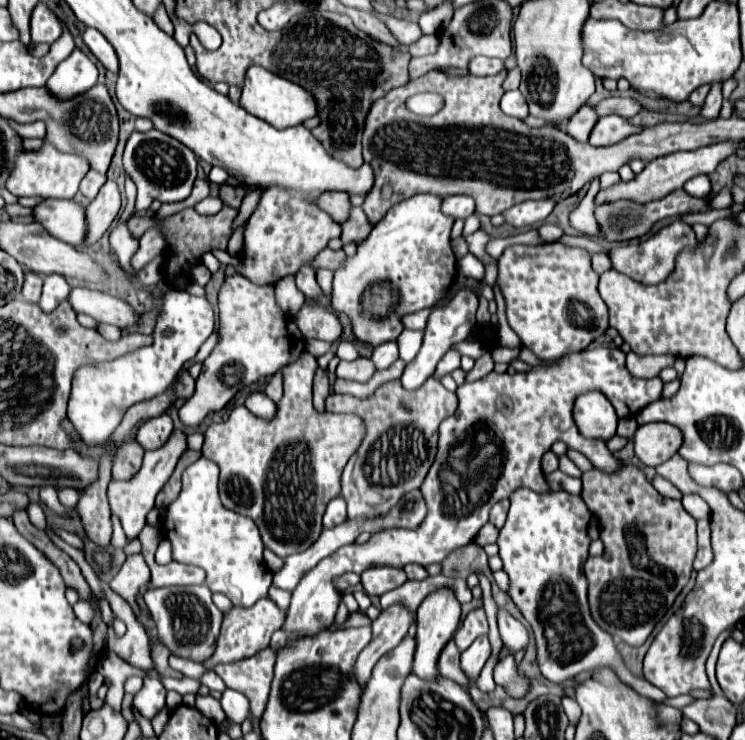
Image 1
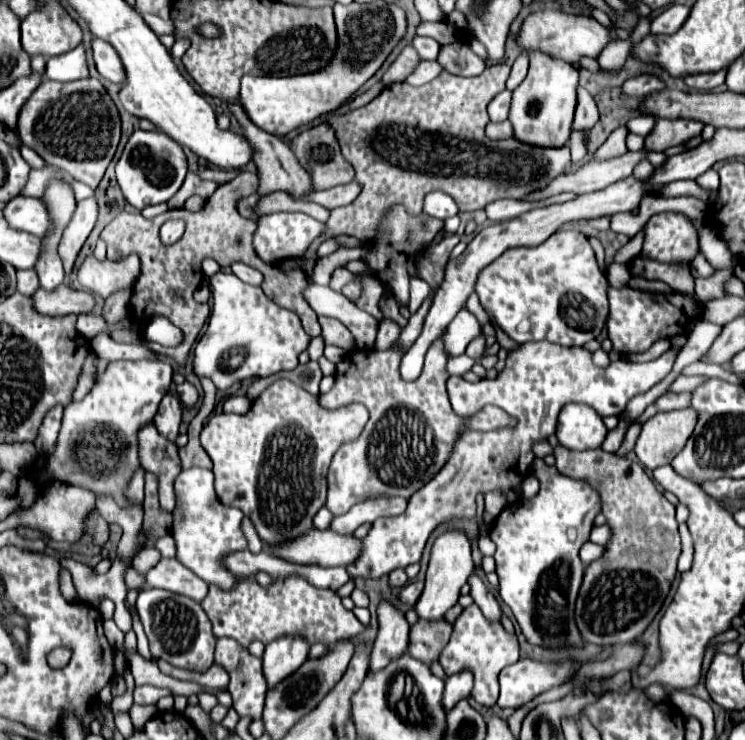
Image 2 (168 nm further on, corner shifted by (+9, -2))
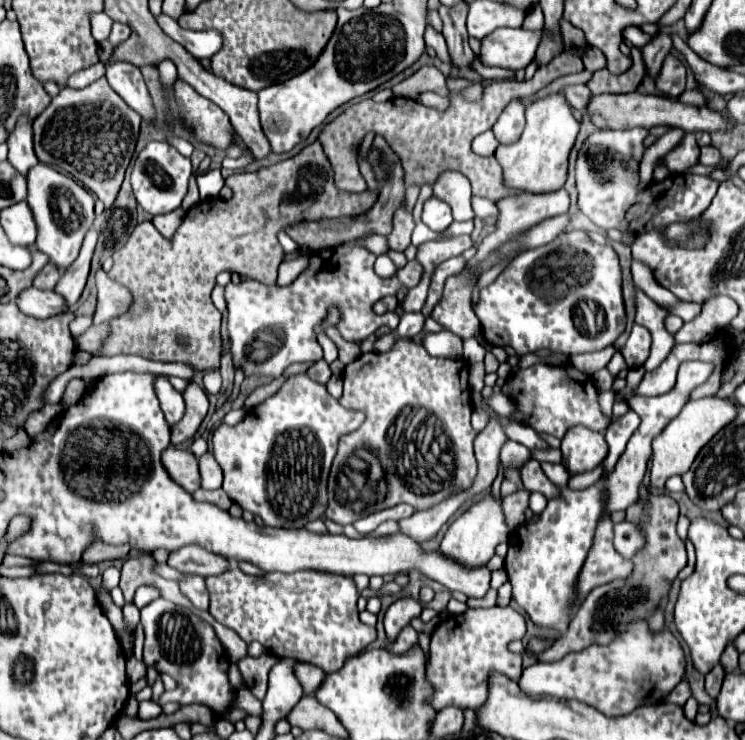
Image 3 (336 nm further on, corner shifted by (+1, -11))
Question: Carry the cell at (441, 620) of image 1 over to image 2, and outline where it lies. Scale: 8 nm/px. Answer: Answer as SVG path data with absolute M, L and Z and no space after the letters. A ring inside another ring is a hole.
M445 531L441 533L433 547L431 547L431 559L425 579L425 589L415 605L421 619L441 619L447 609L451 609L459 599L459 589L467 583L469 575L473 573L473 559L471 559L471 543L469 537L463 531Z

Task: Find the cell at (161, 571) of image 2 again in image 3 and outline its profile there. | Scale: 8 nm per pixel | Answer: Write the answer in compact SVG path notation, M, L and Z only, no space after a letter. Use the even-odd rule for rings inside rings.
M159 564L157 572L163 578L177 582L179 588L181 588L181 594L185 594L197 610L207 610L209 608L209 592L205 588L205 578L203 576L185 574L185 572L179 572L179 570L175 570L167 564Z

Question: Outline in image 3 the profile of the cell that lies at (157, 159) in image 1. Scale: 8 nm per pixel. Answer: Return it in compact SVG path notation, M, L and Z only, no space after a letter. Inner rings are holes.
M149 142L133 164L131 188L133 188L133 194L139 202L139 206L147 214L151 214L151 216L167 214L181 206L181 202L187 194L187 182L189 182L191 174L193 174L193 166L191 166L189 158L181 156L173 146L169 146L165 142Z

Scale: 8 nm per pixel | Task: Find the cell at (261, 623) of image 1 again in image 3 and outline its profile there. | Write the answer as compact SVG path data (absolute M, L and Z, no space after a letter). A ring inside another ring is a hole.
M235 568L235 572L205 580L211 594L209 614L235 630L243 642L261 642L277 658L311 662L329 674L377 638L375 628L359 620L359 592L353 578L323 576L323 572L247 576Z

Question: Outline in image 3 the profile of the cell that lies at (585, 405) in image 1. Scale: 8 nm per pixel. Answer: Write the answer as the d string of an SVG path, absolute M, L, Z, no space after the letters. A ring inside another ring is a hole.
M573 426L561 442L563 466L571 474L593 470L607 456L607 442L601 432L587 426Z

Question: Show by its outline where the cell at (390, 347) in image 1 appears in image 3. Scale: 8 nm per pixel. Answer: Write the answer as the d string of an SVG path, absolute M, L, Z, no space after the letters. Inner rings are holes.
M421 312L403 314L403 316L401 316L401 322L399 322L397 330L395 330L395 334L397 334L399 338L413 338L413 336L417 336L417 334L421 332L423 322L425 322L425 318L423 318Z

